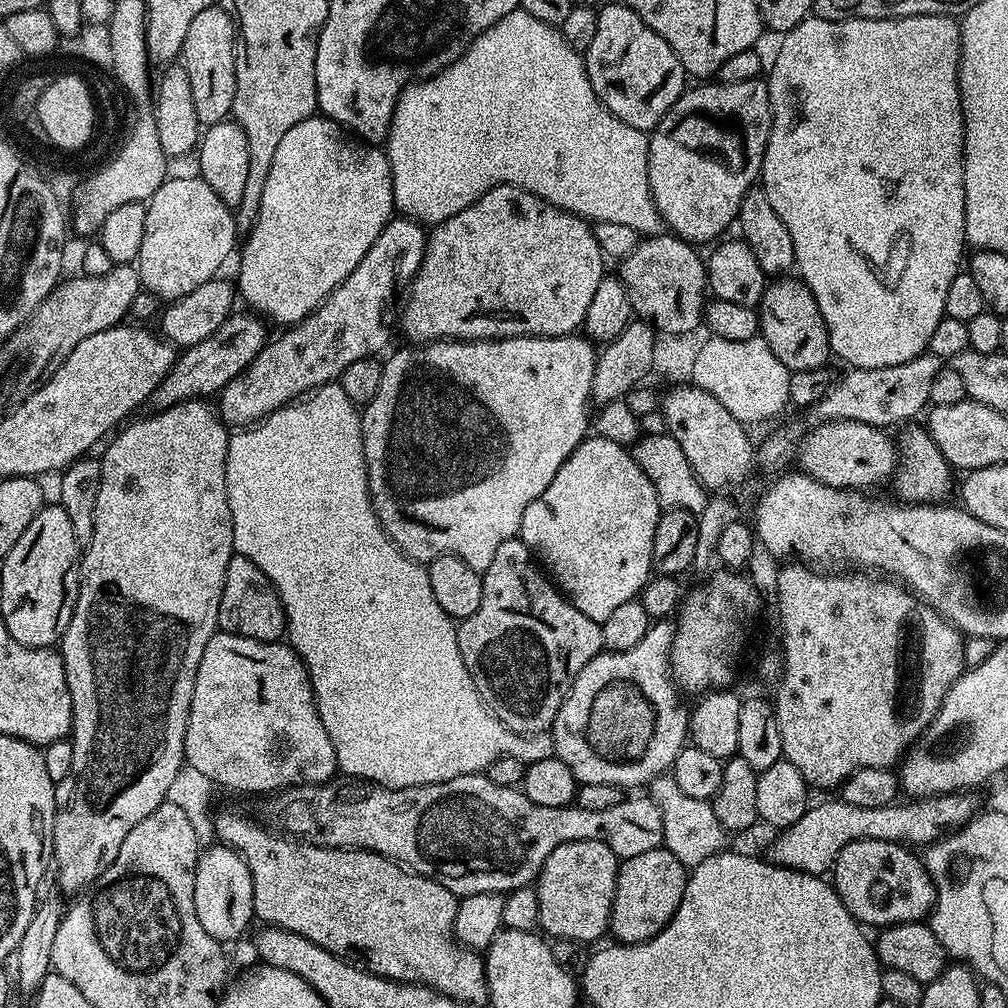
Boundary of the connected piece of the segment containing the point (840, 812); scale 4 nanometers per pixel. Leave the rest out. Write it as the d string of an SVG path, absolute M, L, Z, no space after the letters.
M967 791L948 792L945 796L912 798L908 804L893 802L886 806L854 806L850 802L833 798L821 804L813 803L794 822L794 826L783 829L780 836L768 848L767 859L781 868L793 868L808 872L811 876L823 877L824 871L836 863L838 854L855 840L890 840L905 846L927 846L940 840L950 832L964 827L977 815L975 795Z

